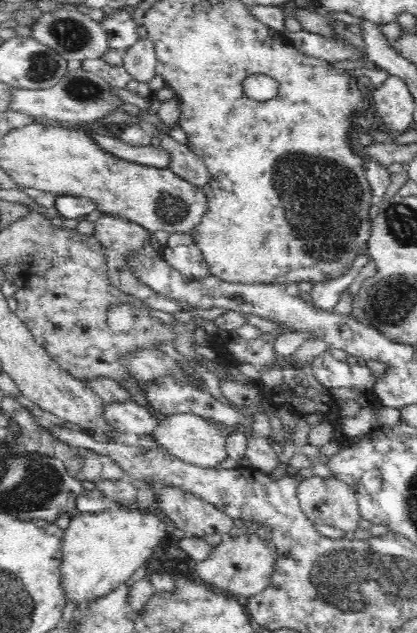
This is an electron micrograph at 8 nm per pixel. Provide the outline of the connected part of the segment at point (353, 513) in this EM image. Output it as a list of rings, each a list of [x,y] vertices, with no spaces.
[[[314,474],[299,482],[296,492],[302,510],[316,525],[331,525],[346,532],[353,532],[359,527],[358,521],[361,516],[359,515],[357,498],[347,483],[339,481],[334,476],[326,478]]]

